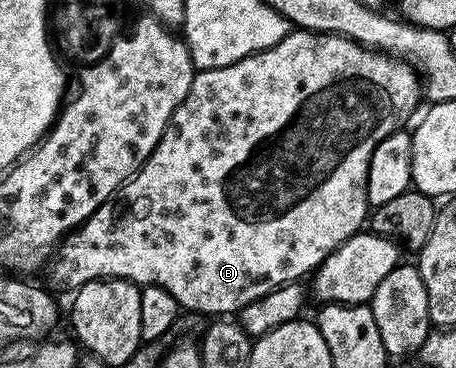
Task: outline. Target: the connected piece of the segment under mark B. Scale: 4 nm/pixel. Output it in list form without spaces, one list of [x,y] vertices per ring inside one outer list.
[[[292,30],[285,34],[282,38],[282,42],[278,42],[274,46],[270,46],[261,52],[251,52],[249,56],[242,58],[238,62],[234,62],[230,66],[205,68],[197,71],[196,77],[192,80],[190,90],[186,94],[186,98],[182,98],[178,110],[174,110],[174,114],[170,118],[170,122],[166,126],[166,130],[162,134],[158,146],[148,155],[148,161],[141,166],[139,172],[137,172],[128,183],[121,186],[117,195],[113,196],[111,200],[108,200],[102,206],[98,206],[98,210],[94,210],[94,214],[90,214],[90,218],[86,223],[69,232],[68,235],[60,241],[58,247],[55,249],[54,255],[51,257],[50,265],[52,264],[52,269],[49,270],[48,276],[58,287],[69,288],[69,290],[81,288],[82,285],[91,280],[128,280],[131,284],[141,286],[145,284],[156,284],[159,288],[165,288],[165,290],[176,299],[176,303],[181,309],[190,312],[203,312],[212,318],[219,317],[221,314],[239,313],[240,309],[246,307],[247,304],[254,302],[258,298],[262,298],[266,294],[270,294],[275,288],[281,288],[284,284],[299,281],[301,278],[307,277],[309,274],[315,272],[321,262],[323,262],[338,245],[342,242],[346,242],[365,227],[366,221],[370,216],[370,207],[367,200],[367,180],[371,155],[374,154],[375,147],[378,146],[383,139],[387,138],[388,135],[397,131],[397,129],[403,125],[400,123],[415,110],[416,103],[418,103],[419,100],[422,100],[422,81],[419,75],[417,75],[409,65],[405,64],[403,60],[397,60],[383,52],[376,51],[374,48],[364,48],[361,44],[354,42],[350,38],[337,36],[330,32]]]

